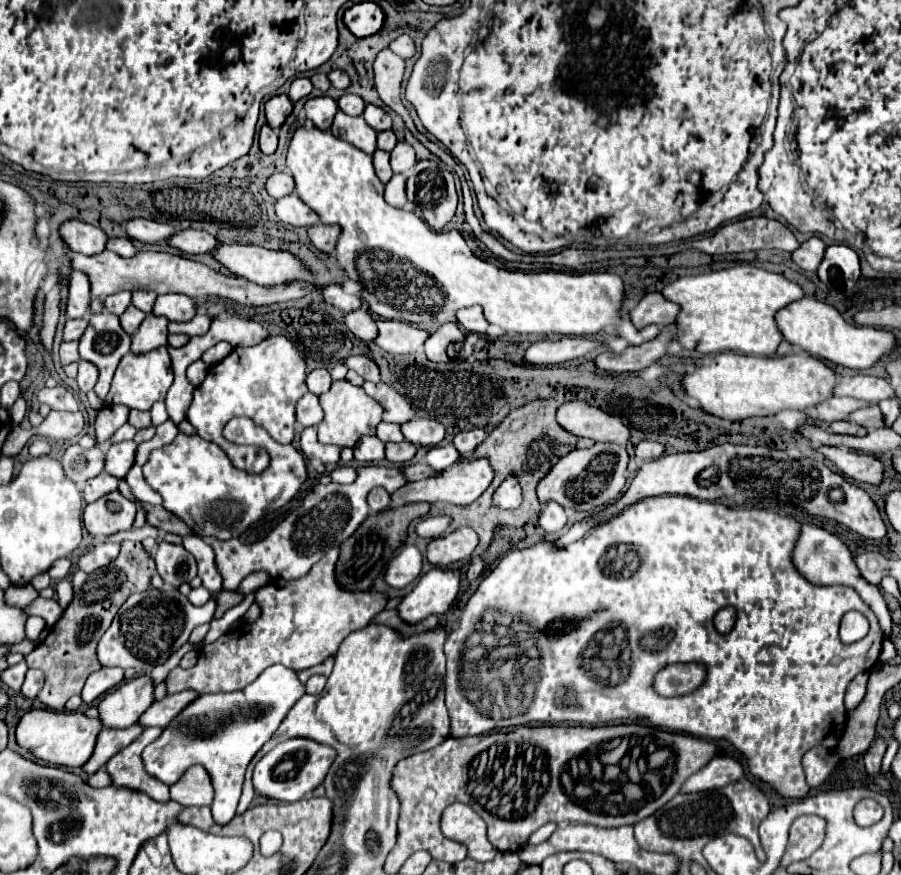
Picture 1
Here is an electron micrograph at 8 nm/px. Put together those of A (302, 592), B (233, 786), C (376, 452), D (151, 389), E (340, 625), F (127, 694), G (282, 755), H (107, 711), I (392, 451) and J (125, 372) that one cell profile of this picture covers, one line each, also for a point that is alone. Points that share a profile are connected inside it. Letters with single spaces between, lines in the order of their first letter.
A E
B
C
D J
F H
G
I

